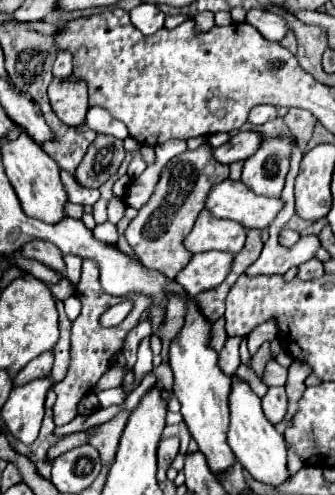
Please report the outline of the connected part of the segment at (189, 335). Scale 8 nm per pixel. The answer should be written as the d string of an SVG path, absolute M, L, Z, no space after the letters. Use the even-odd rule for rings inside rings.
M188 299L188 315L182 331L178 337L170 343L170 367L174 371L174 395L182 405L182 417L184 423L192 435L192 439L198 443L200 453L206 457L208 469L212 475L228 473L230 467L236 463L236 457L226 441L228 423L230 423L230 411L228 411L228 397L230 397L230 377L224 375L216 361L218 353L208 347L210 339L210 323L200 315L198 307L192 299Z

